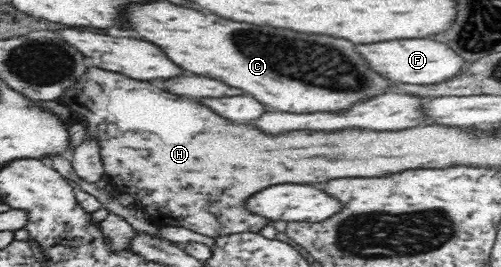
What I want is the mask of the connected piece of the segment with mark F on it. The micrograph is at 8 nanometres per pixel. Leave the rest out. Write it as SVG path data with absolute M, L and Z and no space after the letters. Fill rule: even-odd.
M402 39L402 41L382 41L370 45L354 45L358 54L366 60L368 67L380 76L400 83L414 85L430 85L442 83L460 71L464 71L464 59L450 47L430 39Z

